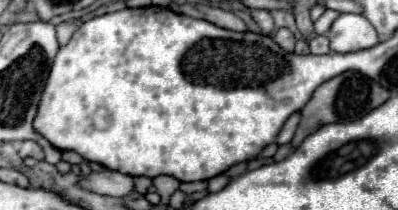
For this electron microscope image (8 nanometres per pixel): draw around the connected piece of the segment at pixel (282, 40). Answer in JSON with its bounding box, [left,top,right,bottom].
[272,28,296,52]

